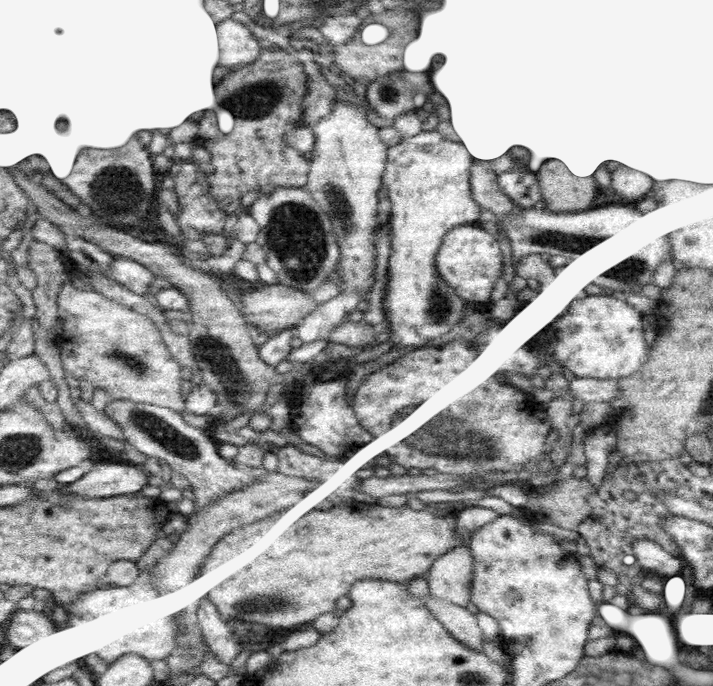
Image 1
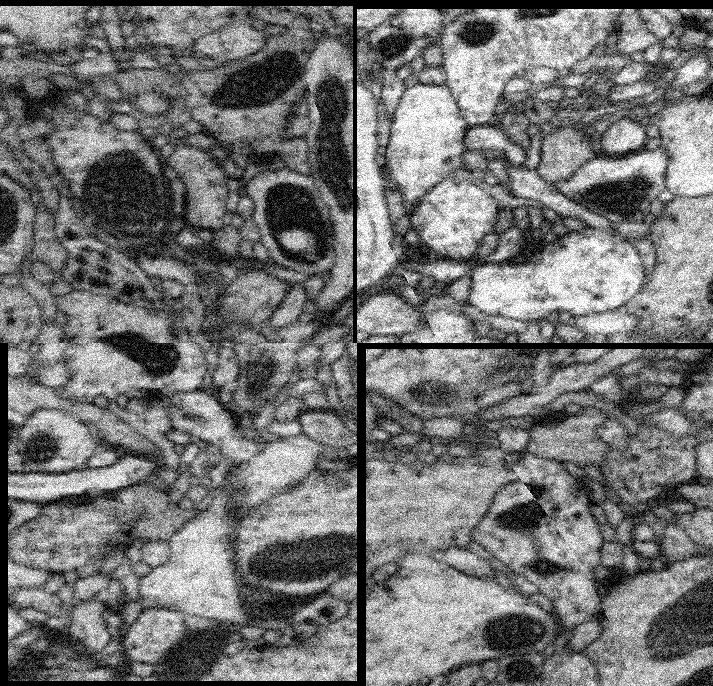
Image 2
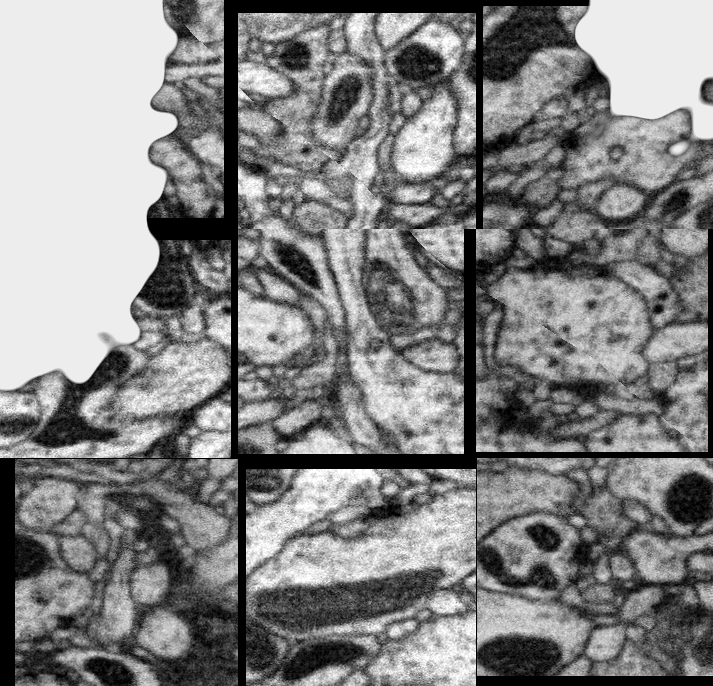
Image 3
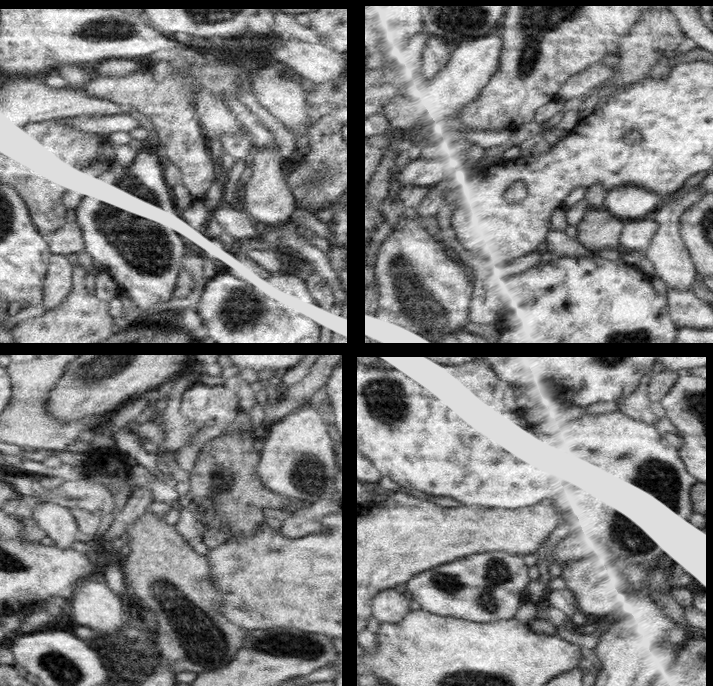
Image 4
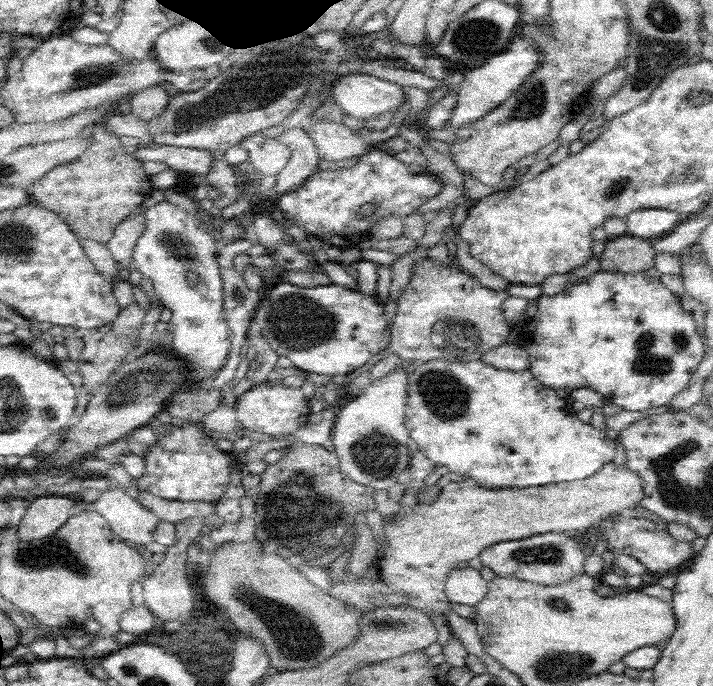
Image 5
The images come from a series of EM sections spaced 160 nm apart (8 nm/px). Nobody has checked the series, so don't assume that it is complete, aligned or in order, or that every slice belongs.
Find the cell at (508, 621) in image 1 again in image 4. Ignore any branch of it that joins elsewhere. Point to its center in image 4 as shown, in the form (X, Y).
(487, 587)

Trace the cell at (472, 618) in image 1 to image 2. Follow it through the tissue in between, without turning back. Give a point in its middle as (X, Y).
(462, 559)

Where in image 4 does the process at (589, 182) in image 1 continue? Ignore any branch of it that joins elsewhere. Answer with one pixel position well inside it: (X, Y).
(597, 231)

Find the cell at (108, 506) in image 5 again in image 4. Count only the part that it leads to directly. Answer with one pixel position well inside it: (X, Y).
(59, 523)

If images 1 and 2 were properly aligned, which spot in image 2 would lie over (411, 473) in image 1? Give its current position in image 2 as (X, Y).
(432, 434)

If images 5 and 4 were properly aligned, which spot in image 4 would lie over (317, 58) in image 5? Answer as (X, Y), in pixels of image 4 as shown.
(297, 33)

